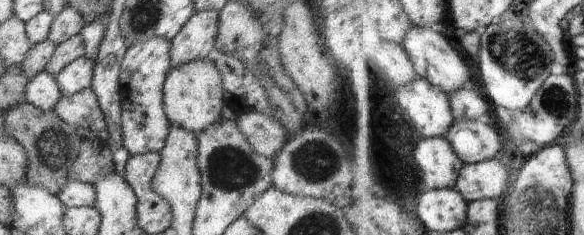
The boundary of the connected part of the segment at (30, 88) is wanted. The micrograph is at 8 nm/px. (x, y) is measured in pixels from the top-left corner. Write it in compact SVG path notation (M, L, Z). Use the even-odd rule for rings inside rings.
M41 72L29 79L24 91L24 100L43 111L51 111L61 99L55 77L47 72Z

